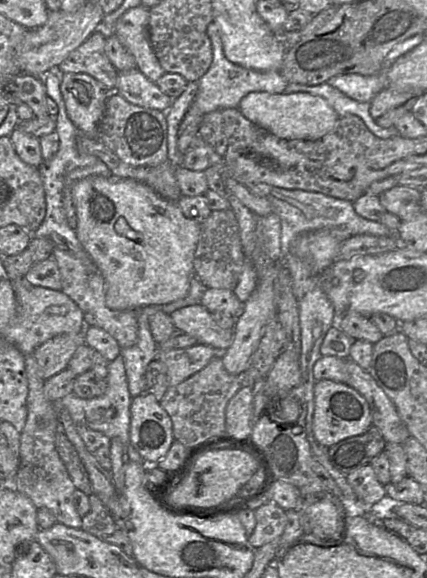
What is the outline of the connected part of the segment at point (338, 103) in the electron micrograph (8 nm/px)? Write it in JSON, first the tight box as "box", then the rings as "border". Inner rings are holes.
{"box":[297,82,399,139],"border":[[[327,82],[311,86],[303,84],[297,85],[305,88],[305,90],[301,89],[301,92],[324,98],[340,117],[346,115],[357,116],[375,137],[389,139],[399,136],[395,127],[382,128],[376,123],[376,120],[370,114],[369,102],[355,101]]]}

